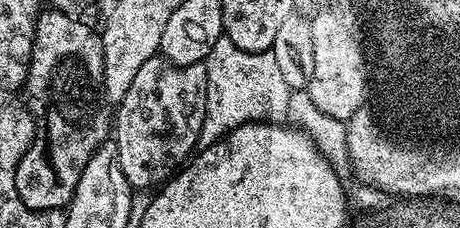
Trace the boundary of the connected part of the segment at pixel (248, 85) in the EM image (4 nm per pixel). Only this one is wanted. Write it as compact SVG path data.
M224 36L217 40L217 44L213 44L205 65L207 68L207 103L205 104L205 124L201 124L199 133L200 147L211 146L229 132L250 122L279 124L286 119L286 108L289 107L292 91L289 84L285 84L285 80L281 77L277 56L273 56L270 50L245 52L245 48L237 48L237 44L233 44L233 40Z

